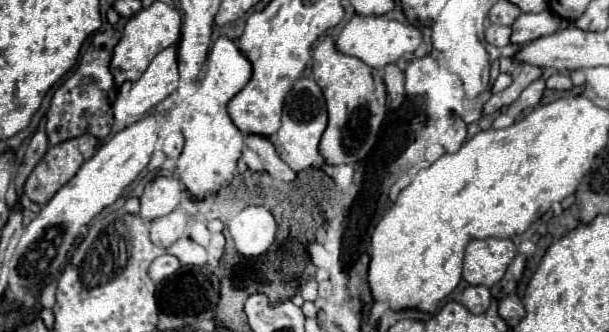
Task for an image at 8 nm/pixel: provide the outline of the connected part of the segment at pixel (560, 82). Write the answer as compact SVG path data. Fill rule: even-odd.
M555 73L555 75L547 77L547 87L549 89L557 89L557 91L567 91L567 89L573 87L573 83L571 83L571 77L569 75Z

